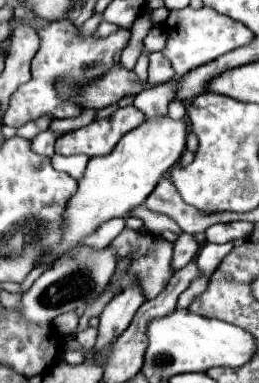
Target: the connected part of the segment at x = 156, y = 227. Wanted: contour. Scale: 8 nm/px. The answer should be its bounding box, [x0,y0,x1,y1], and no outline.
[127,205,181,236]

